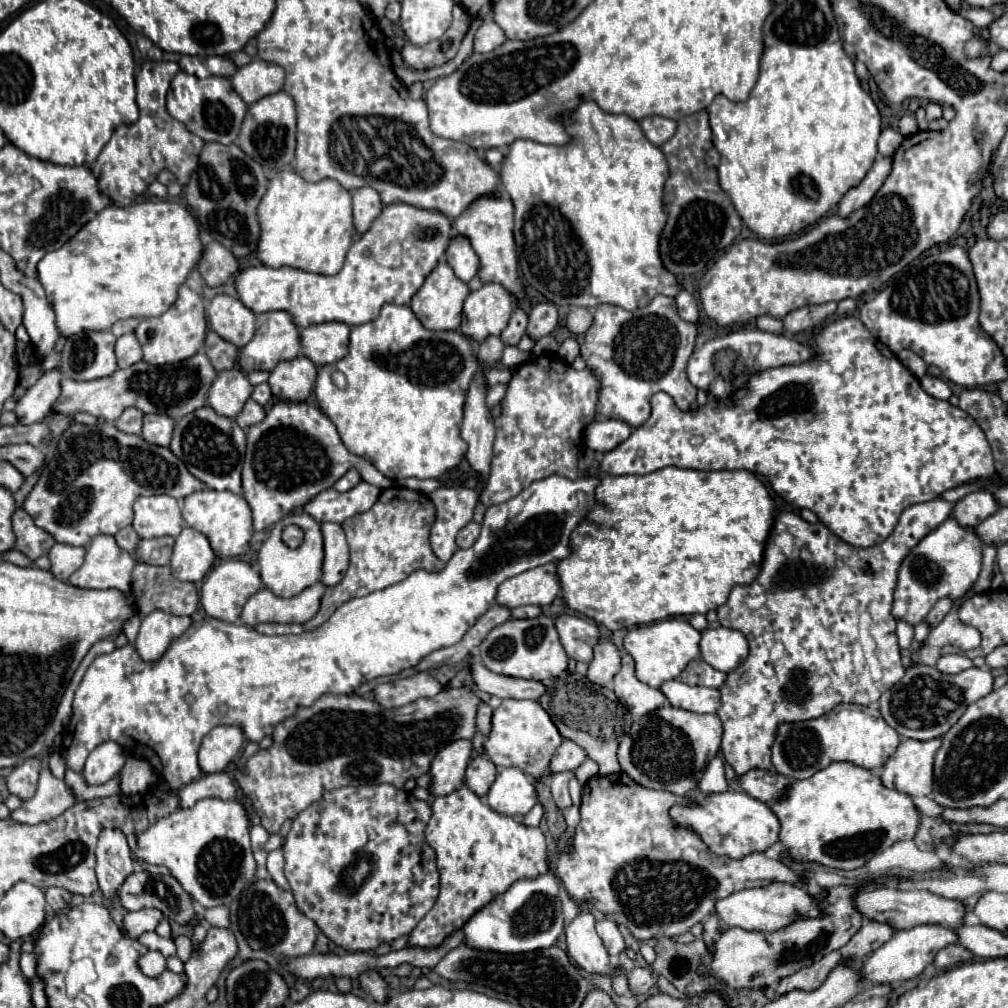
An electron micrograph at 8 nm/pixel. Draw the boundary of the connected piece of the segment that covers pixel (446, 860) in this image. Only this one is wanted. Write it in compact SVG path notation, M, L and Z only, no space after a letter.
M465 785L451 795L435 797L431 807L433 815L427 823L425 839L437 855L441 893L433 909L409 933L407 947L417 945L421 949L441 945L445 937L461 929L473 913L485 907L495 895L505 893L517 879L539 877L549 871L545 835L541 829L499 815Z

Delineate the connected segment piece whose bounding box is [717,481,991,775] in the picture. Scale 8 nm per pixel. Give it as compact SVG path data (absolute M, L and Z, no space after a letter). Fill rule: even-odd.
M973 481L973 483L967 483L967 485L961 485L961 487L955 487L955 489L949 489L945 491L941 497L933 499L933 501L927 501L927 503L917 503L917 505L911 505L909 509L905 509L901 513L901 519L897 523L897 527L893 529L893 533L883 541L883 543L877 543L873 547L853 547L845 541L841 541L833 531L829 531L823 523L807 523L805 519L801 519L797 513L793 511L785 511L785 513L779 513L777 519L775 519L775 529L773 531L791 531L795 537L797 537L797 545L795 545L795 551L791 553L791 557L783 563L783 567L777 569L777 573L773 577L769 577L767 581L763 579L763 569L761 569L761 575L747 587L735 587L729 595L729 601L727 605L721 605L717 609L717 615L719 615L719 623L723 627L729 627L729 629L737 629L741 631L747 641L749 641L749 655L747 659L727 675L725 683L719 687L719 695L721 695L721 705L717 709L717 715L719 719L723 721L725 725L725 735L723 735L723 743L721 743L721 753L725 753L725 761L735 769L737 775L743 775L747 773L749 769L773 769L773 763L771 763L771 745L775 741L775 733L777 733L777 727L781 723L797 723L797 721L807 721L807 719L817 719L821 715L825 715L827 711L831 711L835 705L839 703L857 703L857 705L869 705L873 701L879 701L879 697L891 689L897 681L901 681L901 677L905 675L905 669L901 665L901 659L899 659L899 645L897 645L897 635L895 635L895 619L891 615L891 603L893 603L893 591L895 591L895 585L897 585L897 571L899 571L899 565L901 561L905 559L905 555L909 553L909 549L913 549L913 545L917 545L917 541L921 541L921 537L925 537L927 533L931 533L937 525L941 525L949 515L951 515L951 509L953 505L963 499L967 493L971 491L977 491L981 487L989 487L991 483L983 483L983 481ZM759 593L767 593L767 601L761 609L757 611L751 611L743 597L745 595L759 595Z

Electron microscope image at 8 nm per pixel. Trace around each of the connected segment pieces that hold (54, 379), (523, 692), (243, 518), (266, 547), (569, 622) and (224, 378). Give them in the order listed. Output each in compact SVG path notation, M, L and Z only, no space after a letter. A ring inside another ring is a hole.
M59 369L49 371L33 387L25 391L25 395L19 399L15 407L15 415L21 425L39 423L51 413L53 401L57 401L61 393L61 385L59 385L61 377L63 375Z
M481 663L471 665L471 675L479 691L497 695L501 699L539 699L545 693L545 685L539 681L497 675L485 669Z
M241 479L241 493L231 493L231 491L213 491L213 489L201 489L197 493L191 493L189 497L185 497L185 505L183 505L183 519L187 527L193 527L197 531L201 531L209 543L211 549L215 551L215 555L229 559L229 557L237 557L243 555L249 549L249 541L253 535L253 519L251 519L251 509L247 505L247 501L243 499L242 495L242 479Z
M295 511L287 517L283 517L279 523L275 523L271 537L261 545L261 551L257 555L259 573L263 579L263 585L271 589L279 597L295 597L303 589L315 585L321 579L321 565L323 565L323 535L321 535L321 523L315 521L305 511ZM287 525L297 525L303 529L305 537L297 549L291 549L283 543L281 533Z
M559 615L555 627L571 659L587 663L593 657L593 647L599 643L599 627L593 621L575 615Z
M225 369L217 373L217 381L209 387L207 405L225 417L235 417L251 397L251 383L241 369Z

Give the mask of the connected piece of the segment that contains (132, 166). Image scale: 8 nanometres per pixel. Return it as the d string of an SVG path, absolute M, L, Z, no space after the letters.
M145 61L137 73L137 105L139 121L125 127L125 133L115 133L113 141L105 145L93 165L93 175L99 181L99 191L111 199L111 205L125 207L145 193L147 185L159 171L169 169L179 185L189 181L189 175L197 167L197 157L205 141L189 133L183 123L173 119L165 109L165 95L173 75L179 71L177 63L169 61Z

